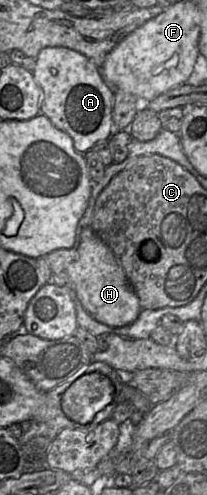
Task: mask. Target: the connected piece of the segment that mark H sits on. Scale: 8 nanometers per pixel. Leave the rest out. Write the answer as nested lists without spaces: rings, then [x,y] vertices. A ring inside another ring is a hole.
[[[91,226],[83,228],[74,259],[65,271],[69,277],[69,288],[75,291],[83,307],[100,322],[120,327],[134,322],[139,316],[142,310],[139,298],[130,286],[120,262]]]

